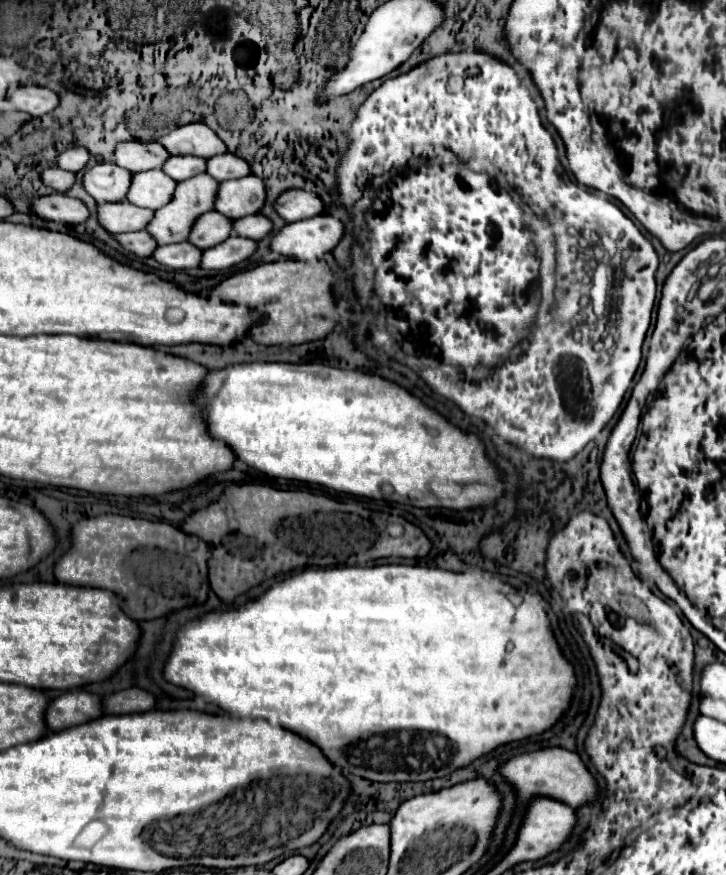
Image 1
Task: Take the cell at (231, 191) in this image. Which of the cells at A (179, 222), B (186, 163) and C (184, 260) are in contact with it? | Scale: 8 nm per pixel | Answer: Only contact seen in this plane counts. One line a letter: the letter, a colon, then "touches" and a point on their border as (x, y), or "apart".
A: touches (216, 196)
B: apart
C: apart

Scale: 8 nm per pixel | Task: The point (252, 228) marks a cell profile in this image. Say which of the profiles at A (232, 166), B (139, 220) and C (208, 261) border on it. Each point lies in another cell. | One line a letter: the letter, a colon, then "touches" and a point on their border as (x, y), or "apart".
A: apart
B: apart
C: touches (245, 237)

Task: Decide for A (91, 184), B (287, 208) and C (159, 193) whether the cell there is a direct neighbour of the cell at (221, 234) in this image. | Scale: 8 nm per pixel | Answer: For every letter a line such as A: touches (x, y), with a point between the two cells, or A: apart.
A: apart
B: apart
C: apart

